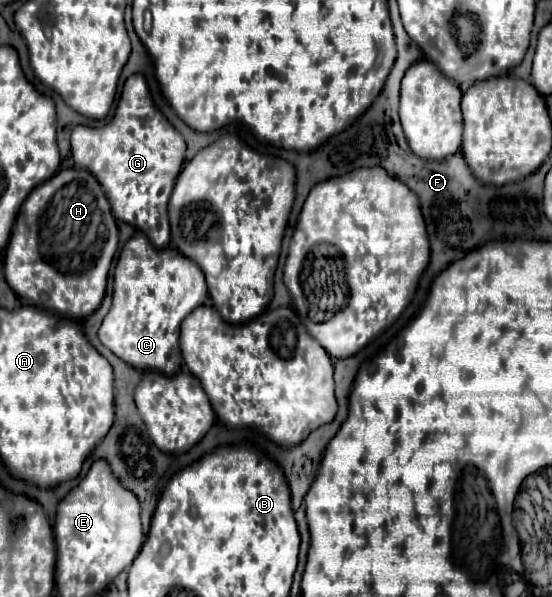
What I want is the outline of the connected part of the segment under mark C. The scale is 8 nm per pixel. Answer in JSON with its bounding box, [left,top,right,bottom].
[99,232,207,376]

